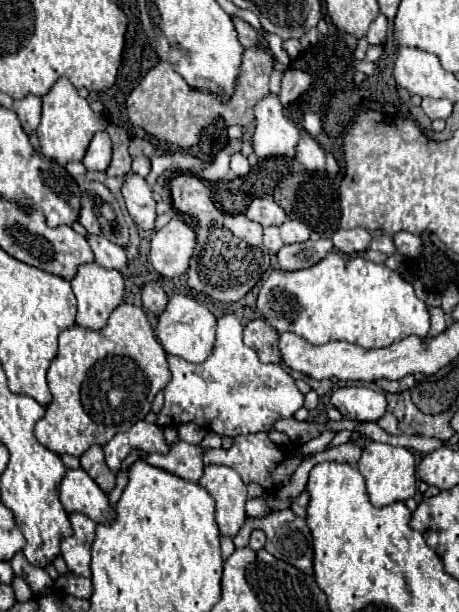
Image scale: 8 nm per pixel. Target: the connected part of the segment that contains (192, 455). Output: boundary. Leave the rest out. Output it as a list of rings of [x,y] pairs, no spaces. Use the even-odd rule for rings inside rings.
[[[208,431],[202,443],[198,445],[192,445],[180,439],[178,443],[170,445],[168,453],[150,453],[144,461],[154,467],[166,469],[186,481],[198,483],[198,479],[202,477],[202,469],[204,469],[204,463],[202,463],[204,451],[218,449],[220,445],[222,445],[222,439],[216,433]]]

